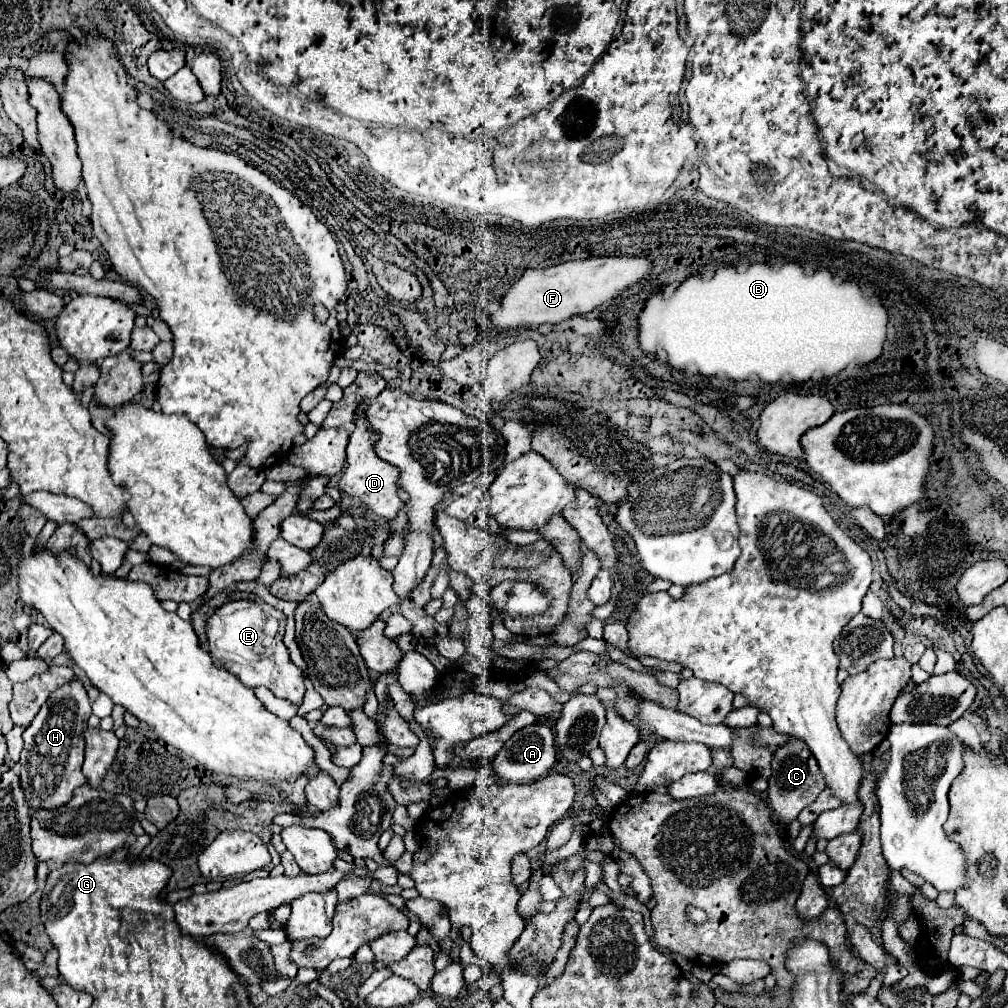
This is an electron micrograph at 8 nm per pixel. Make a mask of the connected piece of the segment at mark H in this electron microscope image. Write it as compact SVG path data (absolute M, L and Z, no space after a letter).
M69 680L41 706L39 714L23 732L23 752L19 760L21 786L31 808L55 808L55 804L65 804L71 792L83 784L87 778L81 772L85 740L83 730L87 730L87 720L91 716L91 702L81 680Z

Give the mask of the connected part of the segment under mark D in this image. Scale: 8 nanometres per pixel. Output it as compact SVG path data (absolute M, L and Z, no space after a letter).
M361 400L359 406L361 408L357 408L357 412L355 412L355 432L351 434L349 446L347 446L347 468L343 470L343 478L339 480L339 490L341 490L341 494L349 496L355 504L361 502L363 510L369 508L371 512L375 512L377 516L385 518L391 524L393 536L385 542L383 554L385 556L399 556L401 550L403 550L403 536L405 536L405 532L397 530L399 528L397 526L397 518L399 518L399 514L405 512L405 500L401 498L399 486L395 484L399 472L395 472L395 468L391 468L391 464L383 462L375 454L375 442L379 440L379 436L373 432L371 424L367 422L367 416L365 416L367 402Z

